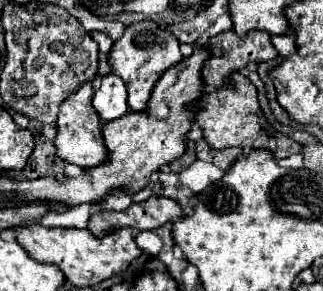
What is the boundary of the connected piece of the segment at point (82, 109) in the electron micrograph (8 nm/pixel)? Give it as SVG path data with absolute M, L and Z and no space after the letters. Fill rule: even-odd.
M88 84L88 86L82 86L76 94L72 94L72 98L66 98L60 106L60 114L56 122L56 128L58 128L58 136L54 140L56 154L64 162L76 164L82 168L94 168L108 160L108 148L102 138L102 120L92 106L92 94L94 94L94 88L92 84Z

